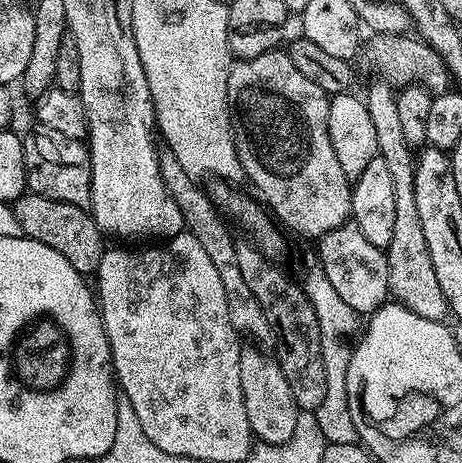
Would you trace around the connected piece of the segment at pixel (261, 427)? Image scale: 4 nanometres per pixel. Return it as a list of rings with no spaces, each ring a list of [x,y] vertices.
[[[243,347],[240,356],[240,384],[244,393],[244,408],[247,411],[250,430],[261,443],[280,445],[290,441],[292,434],[295,433],[296,418],[300,409],[277,361],[260,352],[259,347],[251,347]]]

